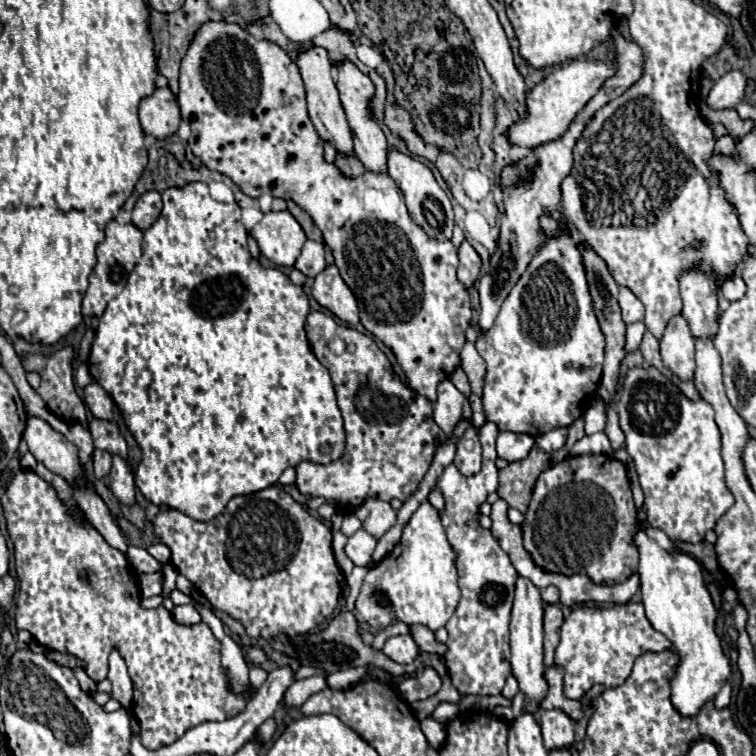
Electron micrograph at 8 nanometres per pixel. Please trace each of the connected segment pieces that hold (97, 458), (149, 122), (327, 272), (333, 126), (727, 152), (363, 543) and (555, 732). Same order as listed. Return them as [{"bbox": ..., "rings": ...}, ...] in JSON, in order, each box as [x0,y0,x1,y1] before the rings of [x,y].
[{"bbox":[92,450,112,478],"rings":[[[94,450],[92,460],[94,460],[94,474],[96,474],[96,478],[108,476],[108,472],[112,468],[112,454],[106,452],[106,450]]]},{"bbox":[138,88,182,140],"rings":[[[154,88],[150,96],[140,100],[138,116],[142,130],[160,140],[172,136],[182,120],[176,96],[170,92],[170,88]]]},{"bbox":[312,266,358,326],"rings":[[[326,266],[316,278],[312,286],[312,296],[316,302],[330,312],[334,312],[342,322],[356,326],[358,318],[358,302],[352,290],[344,284],[336,266]]]},{"bbox":[296,48,354,156],"rings":[[[310,48],[310,50],[306,50],[298,56],[296,64],[300,68],[300,74],[302,74],[302,80],[304,80],[304,86],[306,86],[306,94],[308,94],[308,114],[310,114],[310,120],[312,120],[318,136],[324,142],[330,142],[336,148],[338,154],[354,156],[352,130],[348,126],[344,108],[340,104],[340,96],[338,96],[334,76],[332,76],[332,64],[326,56],[326,50],[324,48]]]},{"bbox":[716,136,734,156],"rings":[[[722,136],[716,140],[716,154],[718,156],[734,156],[734,140],[730,136]]]},{"bbox":[344,528,376,566],"rings":[[[360,528],[356,534],[352,534],[352,536],[348,538],[348,544],[344,546],[344,552],[346,552],[346,556],[348,556],[354,564],[366,566],[366,564],[370,562],[370,558],[372,558],[374,542],[376,542],[376,540],[374,540],[368,532],[364,532],[364,530]]]},{"bbox":[540,710,574,752],"rings":[[[544,710],[540,714],[540,728],[544,736],[544,748],[548,752],[556,748],[572,748],[574,744],[574,720],[562,710]]]}]

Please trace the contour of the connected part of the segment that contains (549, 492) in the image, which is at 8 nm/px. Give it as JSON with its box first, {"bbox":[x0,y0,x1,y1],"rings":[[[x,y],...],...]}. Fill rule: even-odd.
{"bbox":[522,454,638,584],"rings":[[[584,454],[568,456],[544,470],[534,484],[522,532],[526,552],[546,572],[568,576],[586,570],[594,584],[624,580],[628,572],[638,570],[638,552],[632,544],[636,508],[626,466],[608,454]]]}

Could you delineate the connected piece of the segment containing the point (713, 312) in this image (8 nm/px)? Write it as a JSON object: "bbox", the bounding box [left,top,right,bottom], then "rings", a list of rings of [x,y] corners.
{"bbox":[680,270,720,336],"rings":[[[690,270],[680,280],[680,296],[684,300],[682,316],[686,318],[692,336],[712,336],[718,318],[720,290],[712,274]]]}

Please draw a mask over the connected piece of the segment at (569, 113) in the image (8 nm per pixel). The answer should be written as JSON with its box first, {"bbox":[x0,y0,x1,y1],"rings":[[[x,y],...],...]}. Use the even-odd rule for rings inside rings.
{"bbox":[506,60,614,148],"rings":[[[572,60],[568,66],[562,66],[554,72],[550,72],[540,84],[536,84],[528,96],[526,96],[526,116],[518,118],[508,130],[506,138],[512,146],[518,148],[534,148],[544,142],[552,142],[560,138],[574,116],[584,108],[584,104],[598,92],[602,82],[614,74],[614,64],[610,60],[604,60],[600,64],[596,62],[584,62],[584,60]]]}

